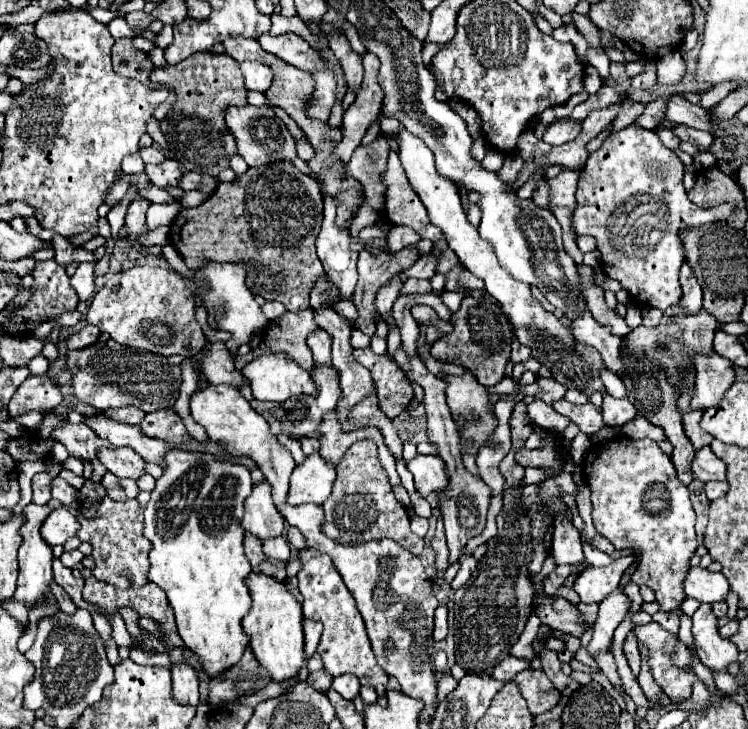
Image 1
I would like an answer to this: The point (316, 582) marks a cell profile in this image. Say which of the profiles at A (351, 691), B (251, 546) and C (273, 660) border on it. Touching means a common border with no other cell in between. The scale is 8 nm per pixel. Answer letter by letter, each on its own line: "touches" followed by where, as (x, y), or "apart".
A: touches (350, 674)
B: apart
C: touches (302, 611)

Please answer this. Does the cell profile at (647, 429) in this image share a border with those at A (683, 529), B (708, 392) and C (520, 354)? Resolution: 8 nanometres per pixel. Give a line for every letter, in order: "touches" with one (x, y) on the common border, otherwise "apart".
A: touches (639, 438)
B: apart
C: apart

